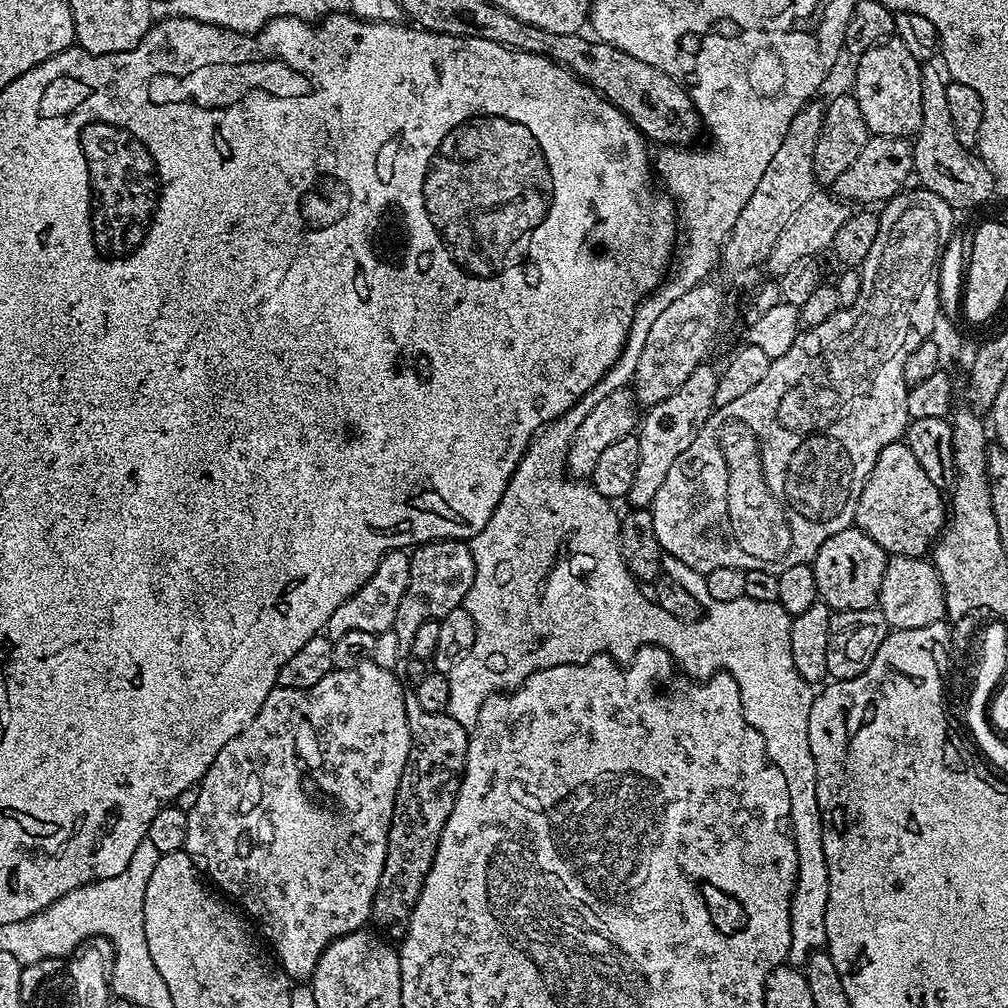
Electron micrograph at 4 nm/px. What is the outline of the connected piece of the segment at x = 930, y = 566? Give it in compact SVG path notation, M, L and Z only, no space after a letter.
M889 555L886 574L882 574L880 613L886 618L889 629L918 630L918 626L939 624L945 619L944 587L936 565L931 559L919 556Z

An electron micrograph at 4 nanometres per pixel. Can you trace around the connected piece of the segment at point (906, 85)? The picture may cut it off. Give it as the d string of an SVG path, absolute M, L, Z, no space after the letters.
M900 39L884 40L876 46L870 46L855 61L856 89L854 95L858 102L858 110L862 110L862 118L866 122L869 133L873 136L915 137L922 126L922 78L920 77L921 61L916 60L910 50Z

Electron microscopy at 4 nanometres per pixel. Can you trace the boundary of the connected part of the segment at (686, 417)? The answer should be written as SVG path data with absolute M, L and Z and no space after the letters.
M705 362L697 366L694 374L690 374L690 378L686 378L686 382L682 382L670 398L666 398L666 402L658 402L643 413L638 424L638 474L626 497L632 508L648 508L651 505L654 494L658 494L662 482L666 482L666 473L670 466L674 466L678 454L682 454L682 450L694 442L697 431L713 419L720 372L710 365Z

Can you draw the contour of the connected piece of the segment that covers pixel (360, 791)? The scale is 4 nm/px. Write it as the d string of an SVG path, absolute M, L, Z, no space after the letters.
M371 659L354 666L354 670L333 670L330 674L326 674L326 678L322 678L322 682L309 688L281 688L279 686L273 688L266 702L262 702L262 710L258 710L254 722L250 722L250 726L246 726L242 734L230 738L230 742L226 742L226 746L218 750L218 758L214 758L210 770L206 770L204 779L198 785L198 802L194 802L194 810L188 812L183 851L202 864L204 860L203 867L206 872L208 867L208 872L212 875L211 883L225 897L233 896L228 898L235 901L255 921L258 928L260 923L259 931L270 945L279 967L283 968L284 973L296 982L307 981L314 974L318 966L318 958L322 958L330 942L351 932L361 931L372 919L374 894L378 890L378 882L382 878L382 870L386 862L396 791L400 785L404 767L408 765L408 755L412 745L410 726L406 722L406 702L404 701L406 688L401 677L399 675L396 677L396 674L393 669L378 666Z

